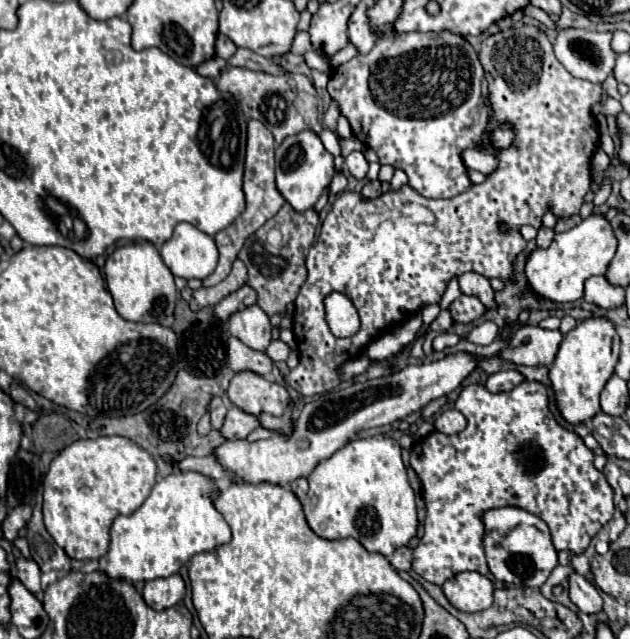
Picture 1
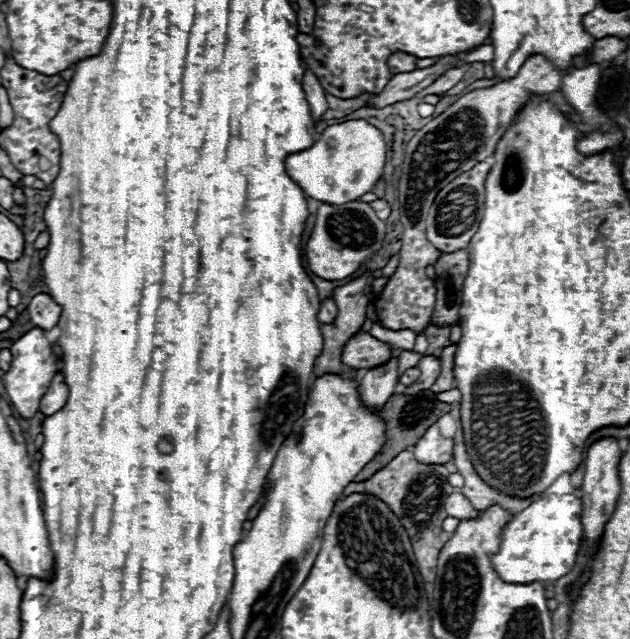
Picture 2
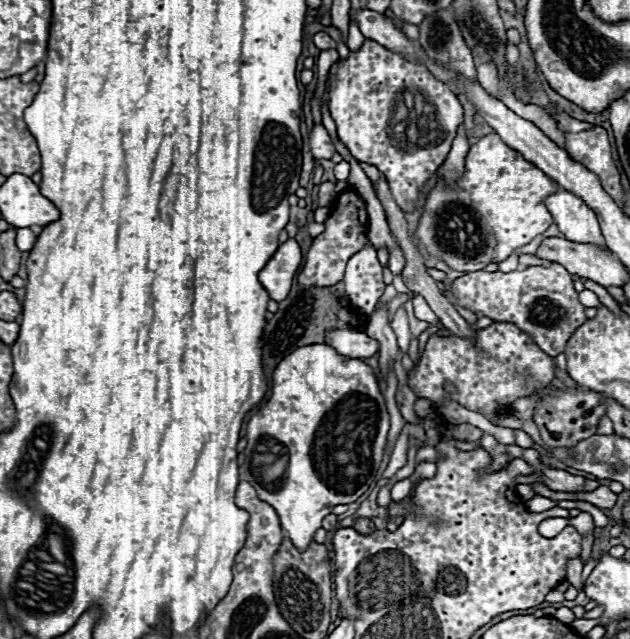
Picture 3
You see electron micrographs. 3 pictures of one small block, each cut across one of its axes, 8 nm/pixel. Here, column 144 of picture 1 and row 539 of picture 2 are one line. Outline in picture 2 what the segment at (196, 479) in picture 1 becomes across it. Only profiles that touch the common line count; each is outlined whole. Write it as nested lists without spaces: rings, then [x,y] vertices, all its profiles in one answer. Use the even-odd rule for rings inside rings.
[[[542,494],[506,524],[500,538],[500,548],[496,554],[490,554],[490,562],[496,574],[510,584],[556,582],[574,568],[580,542],[582,500],[574,494]]]

